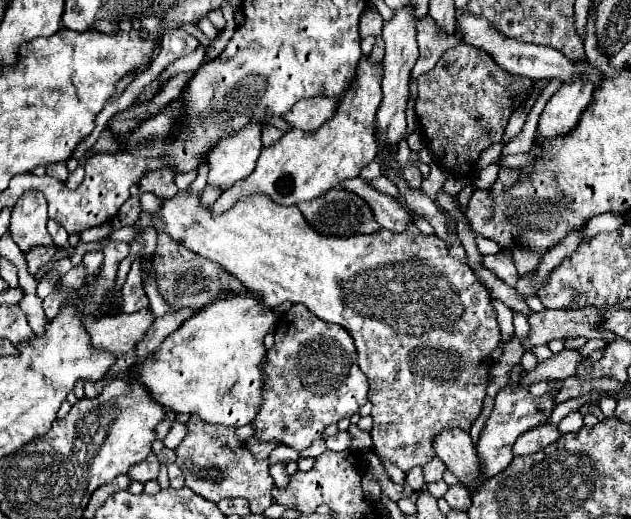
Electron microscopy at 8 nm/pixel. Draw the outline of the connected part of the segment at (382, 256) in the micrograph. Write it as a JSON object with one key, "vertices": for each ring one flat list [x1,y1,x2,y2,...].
{"vertices":[[180,191,176,197,164,201,154,219,140,213,140,219,132,227,118,229,110,237,130,243,136,229,146,229,150,225,224,267,238,277,248,291,260,293,268,307,278,307,284,301,302,303,314,317,342,325,356,343,358,365,368,375,370,383,368,399,374,405,374,427,370,431,372,451,380,459,398,465,404,473,434,459,434,445,430,445,434,433,454,427,470,431,480,417,494,363,492,353,500,343,496,309,490,291,476,279,466,263,448,253,446,243,436,235,422,235,414,225,408,225,404,233,382,229,372,235,330,237,310,229,310,223,296,205,282,207,266,195,244,197,228,213,212,215,200,203,198,193]]}

